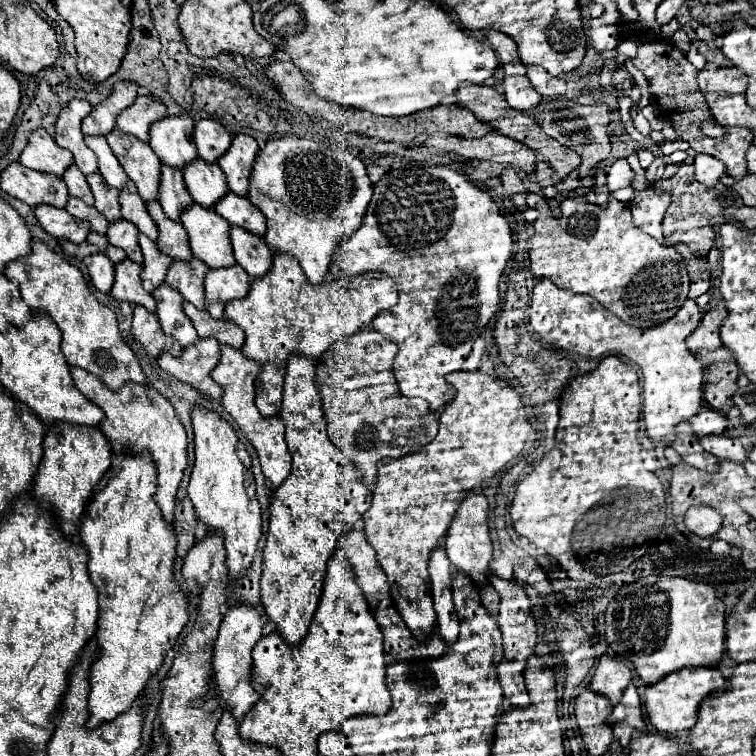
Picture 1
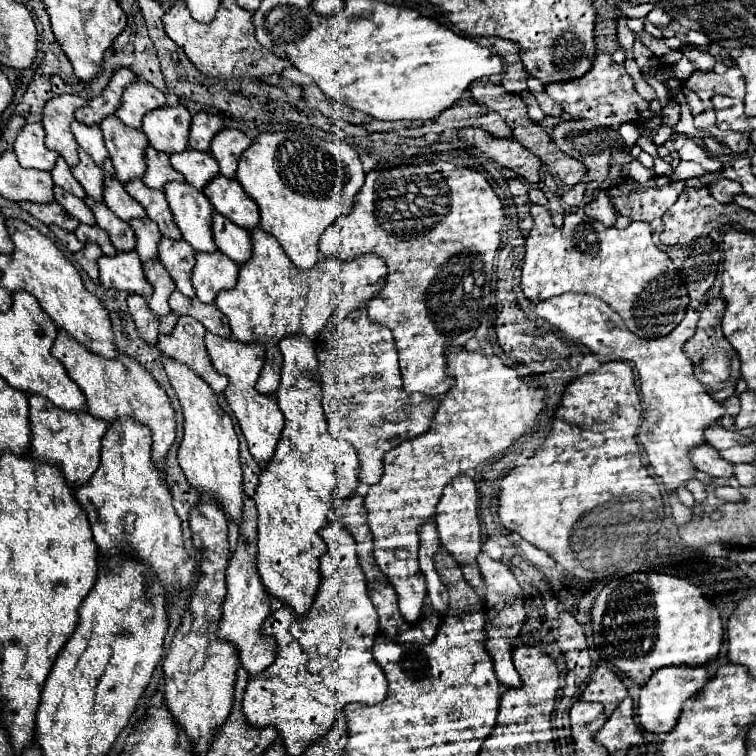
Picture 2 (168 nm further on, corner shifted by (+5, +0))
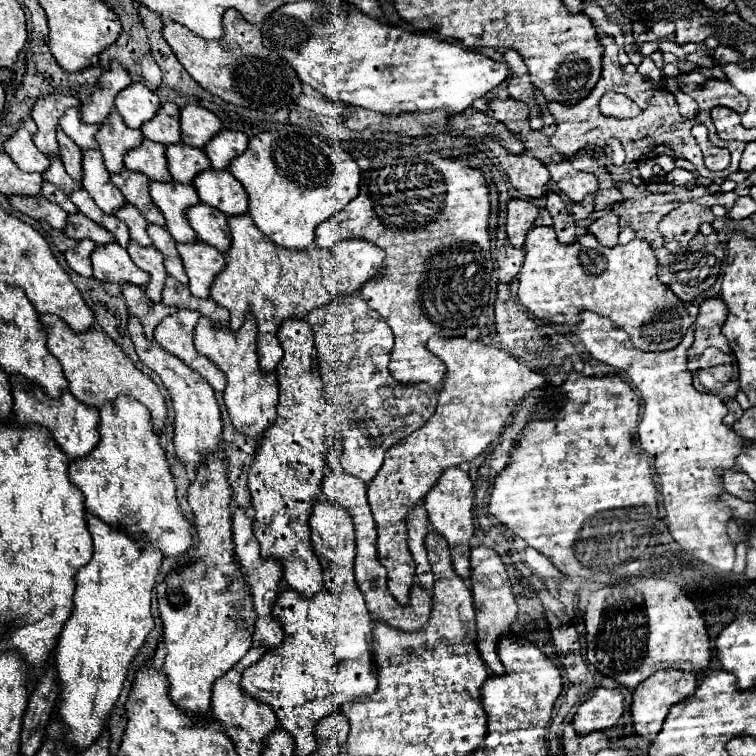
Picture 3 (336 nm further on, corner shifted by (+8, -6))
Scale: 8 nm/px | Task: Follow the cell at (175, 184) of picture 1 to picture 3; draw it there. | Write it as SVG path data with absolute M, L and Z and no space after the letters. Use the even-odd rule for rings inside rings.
M143 140L139 148L125 154L125 168L133 172L143 172L153 182L171 182L165 146L155 144L151 140Z

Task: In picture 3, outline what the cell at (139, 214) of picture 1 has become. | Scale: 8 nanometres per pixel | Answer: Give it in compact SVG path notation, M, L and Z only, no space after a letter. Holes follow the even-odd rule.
M97 150L83 152L83 188L105 214L115 214L115 210L127 204L123 194L111 184L103 156Z

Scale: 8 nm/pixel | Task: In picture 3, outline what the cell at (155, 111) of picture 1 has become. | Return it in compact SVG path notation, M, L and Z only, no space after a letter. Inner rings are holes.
M135 82L117 94L115 106L129 128L141 128L141 124L157 114L157 110L161 108L161 100L145 84Z

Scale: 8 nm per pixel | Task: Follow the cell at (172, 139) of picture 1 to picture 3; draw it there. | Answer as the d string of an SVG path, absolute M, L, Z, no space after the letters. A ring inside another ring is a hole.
M163 104L161 110L141 128L143 136L147 140L153 140L157 144L169 146L181 142L181 120L179 120L179 108L175 104Z

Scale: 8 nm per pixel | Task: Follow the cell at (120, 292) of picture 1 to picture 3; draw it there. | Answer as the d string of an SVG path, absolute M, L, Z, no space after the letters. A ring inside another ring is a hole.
M117 242L107 244L107 246L97 246L91 254L93 260L93 276L99 282L107 284L135 284L135 286L145 286L149 276L141 268L133 264L129 258L129 252L121 248Z

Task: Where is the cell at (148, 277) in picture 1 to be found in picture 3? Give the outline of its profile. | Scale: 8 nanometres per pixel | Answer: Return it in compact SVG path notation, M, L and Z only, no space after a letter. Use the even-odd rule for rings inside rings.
M127 204L127 206L119 208L115 212L115 216L129 226L131 240L135 240L141 246L151 246L151 238L147 236L147 220L143 218L143 214L137 208L133 208L131 204Z

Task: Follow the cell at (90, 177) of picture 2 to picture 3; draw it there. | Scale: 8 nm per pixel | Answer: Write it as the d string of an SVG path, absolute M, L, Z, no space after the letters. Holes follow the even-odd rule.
M59 128L59 134L57 134L57 140L59 140L59 148L61 148L61 160L65 164L65 170L67 174L77 180L77 184L81 184L83 180L83 152L79 150L79 146L67 138L67 134Z

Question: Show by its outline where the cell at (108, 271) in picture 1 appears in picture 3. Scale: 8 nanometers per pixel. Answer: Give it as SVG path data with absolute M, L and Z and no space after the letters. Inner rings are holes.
M83 240L73 250L65 252L65 260L71 266L71 270L75 270L77 274L81 274L85 278L91 278L93 272L91 272L91 258L89 256L93 250L95 250L95 244L91 240Z

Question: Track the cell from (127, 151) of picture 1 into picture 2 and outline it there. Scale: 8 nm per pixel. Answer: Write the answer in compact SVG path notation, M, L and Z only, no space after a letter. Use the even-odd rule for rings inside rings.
M114 114L100 122L104 132L104 142L110 152L116 178L124 184L128 180L140 178L146 172L144 148L148 146L148 138L142 130L130 128L120 122Z

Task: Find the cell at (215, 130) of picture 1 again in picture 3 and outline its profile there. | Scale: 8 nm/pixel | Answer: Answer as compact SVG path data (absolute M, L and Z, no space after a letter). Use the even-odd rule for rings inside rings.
M185 106L181 110L181 142L191 148L203 148L211 136L221 130L221 120L201 108L201 106Z

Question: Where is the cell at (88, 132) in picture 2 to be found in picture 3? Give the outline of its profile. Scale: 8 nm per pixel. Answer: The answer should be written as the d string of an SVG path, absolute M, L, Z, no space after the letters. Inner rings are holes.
M71 108L63 114L63 118L59 120L59 126L61 130L81 148L81 150L87 150L87 148L95 148L99 150L99 144L95 140L95 132L99 130L99 126L91 126L91 124L83 124L79 120L79 108Z

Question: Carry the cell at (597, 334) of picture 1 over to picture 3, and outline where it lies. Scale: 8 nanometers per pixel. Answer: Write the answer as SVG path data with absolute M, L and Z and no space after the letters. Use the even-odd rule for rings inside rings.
M589 310L579 312L579 318L575 336L583 342L585 350L595 360L627 372L641 394L643 416L637 434L641 448L653 458L673 540L697 560L731 572L735 544L725 532L731 510L721 504L719 494L723 492L723 484L719 476L727 468L737 470L735 456L743 448L743 438L723 424L727 414L725 402L715 394L697 392L691 384L687 348L693 344L693 330L683 336L679 348L667 352L643 352L637 350L627 332L615 326L609 318Z

